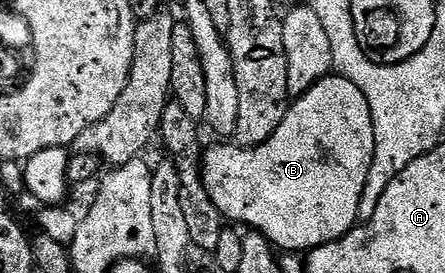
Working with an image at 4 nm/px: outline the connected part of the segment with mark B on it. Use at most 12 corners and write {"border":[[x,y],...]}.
{"border":[[338,75],[250,147],[202,154],[204,187],[296,255],[360,220],[369,99]]}

